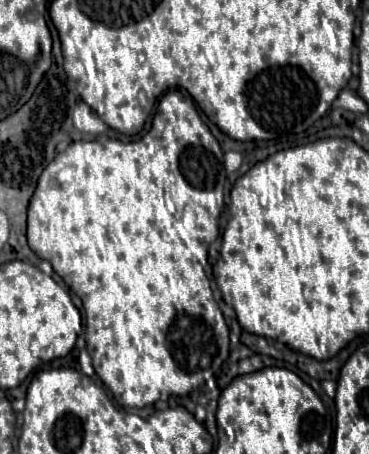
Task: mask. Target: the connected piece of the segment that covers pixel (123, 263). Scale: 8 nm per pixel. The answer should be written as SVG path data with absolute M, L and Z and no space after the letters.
M172 89L164 93L156 109L152 129L142 139L130 143L122 143L118 139L106 139L106 143L104 139L72 141L62 153L54 155L54 159L44 167L44 171L38 177L38 185L28 205L28 245L38 257L46 259L52 265L52 269L64 279L64 283L68 283L68 287L82 299L86 313L86 349L92 357L96 375L102 379L104 385L110 387L114 399L120 405L140 409L156 401L168 401L170 395L188 395L192 389L204 387L208 379L216 377L230 353L228 325L224 321L220 307L200 307L214 299L212 287L204 273L204 265L208 263L208 247L218 237L218 217L224 205L224 183L226 169L222 163L222 149L210 133L210 129L206 127L206 123L200 119L192 97L182 89Z

